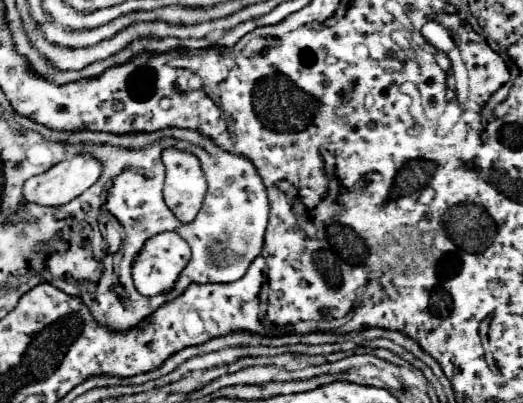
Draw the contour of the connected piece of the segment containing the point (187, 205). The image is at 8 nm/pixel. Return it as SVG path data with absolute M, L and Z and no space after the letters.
M164 148L162 162L166 166L164 202L180 222L192 222L206 194L206 178L200 160L186 150Z

